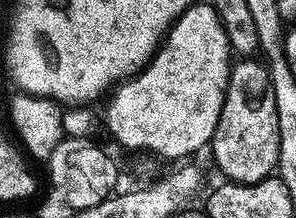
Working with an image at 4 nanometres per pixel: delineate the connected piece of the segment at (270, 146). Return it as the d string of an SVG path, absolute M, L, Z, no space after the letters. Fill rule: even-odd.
M247 57L231 68L221 117L209 144L224 180L232 183L256 183L268 178L278 168L279 137L277 104L274 100L268 68Z

